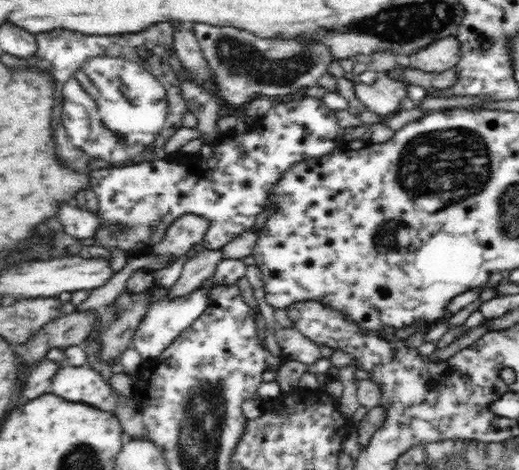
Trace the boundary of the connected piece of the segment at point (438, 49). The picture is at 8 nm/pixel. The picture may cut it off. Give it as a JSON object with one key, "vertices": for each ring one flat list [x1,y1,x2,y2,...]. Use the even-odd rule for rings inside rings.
{"vertices":[[452,37,439,38,439,41,431,43,424,48,415,50,406,60,410,61,413,68,425,72,441,73,445,70,453,70,459,59,459,42]]}

